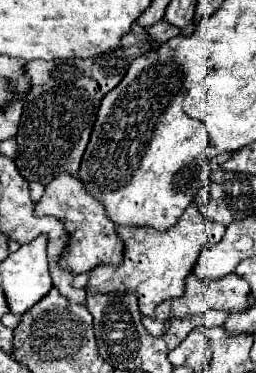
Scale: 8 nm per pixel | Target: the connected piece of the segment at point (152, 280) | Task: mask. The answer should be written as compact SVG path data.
M191 202L189 208L185 208L183 216L169 232L155 232L153 228L117 226L117 236L123 240L123 264L99 266L91 270L85 290L95 294L135 294L141 314L153 318L155 308L163 300L183 296L185 278L191 274L199 252L207 244L213 228L221 228L221 232L225 230L223 224L207 222L205 216L199 212L197 202Z

